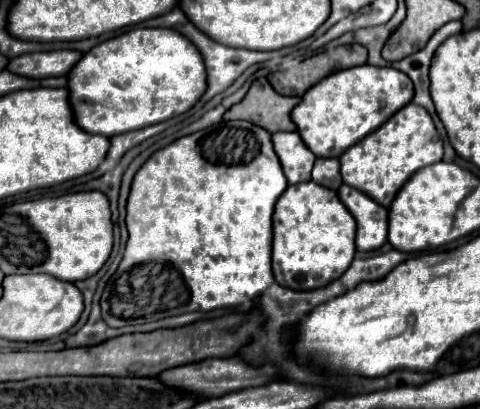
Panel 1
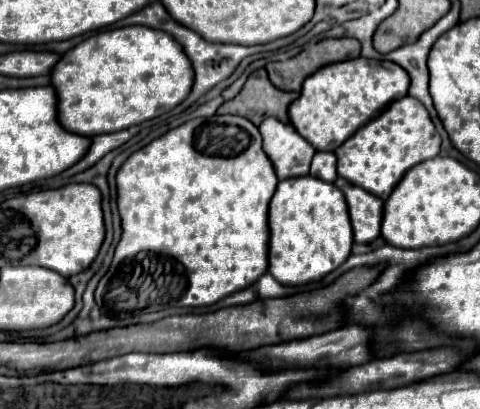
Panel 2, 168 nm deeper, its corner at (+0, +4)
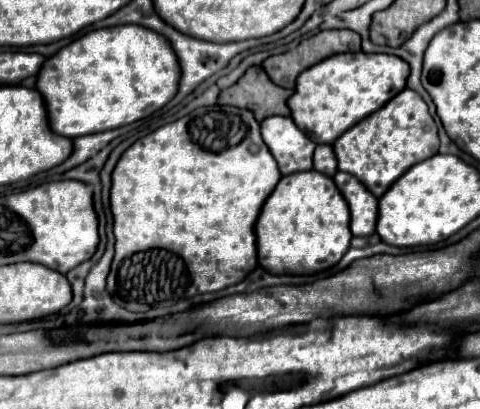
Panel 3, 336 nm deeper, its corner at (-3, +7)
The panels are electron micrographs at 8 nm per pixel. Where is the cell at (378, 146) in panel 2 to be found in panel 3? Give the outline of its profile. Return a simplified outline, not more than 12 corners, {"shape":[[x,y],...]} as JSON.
{"shape":[[405,88],[333,144],[377,198],[437,154],[425,100]]}

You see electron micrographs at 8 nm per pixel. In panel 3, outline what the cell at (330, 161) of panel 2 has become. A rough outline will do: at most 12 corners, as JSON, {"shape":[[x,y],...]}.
{"shape":[[317,146],[313,168],[335,176],[337,156],[331,146]]}

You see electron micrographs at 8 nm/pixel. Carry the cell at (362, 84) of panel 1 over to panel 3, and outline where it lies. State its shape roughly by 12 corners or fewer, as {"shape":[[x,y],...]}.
{"shape":[[335,54],[297,78],[291,118],[315,144],[405,90],[391,54]]}

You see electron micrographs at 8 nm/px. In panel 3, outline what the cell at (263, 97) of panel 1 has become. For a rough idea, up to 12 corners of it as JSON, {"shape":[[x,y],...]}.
{"shape":[[251,66],[217,104],[247,108],[261,122],[289,116],[293,90],[273,84]]}

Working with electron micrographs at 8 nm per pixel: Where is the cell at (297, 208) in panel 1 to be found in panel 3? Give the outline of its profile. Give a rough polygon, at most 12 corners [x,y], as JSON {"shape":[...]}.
{"shape":[[287,174],[255,224],[271,274],[315,274],[353,238],[333,178]]}

